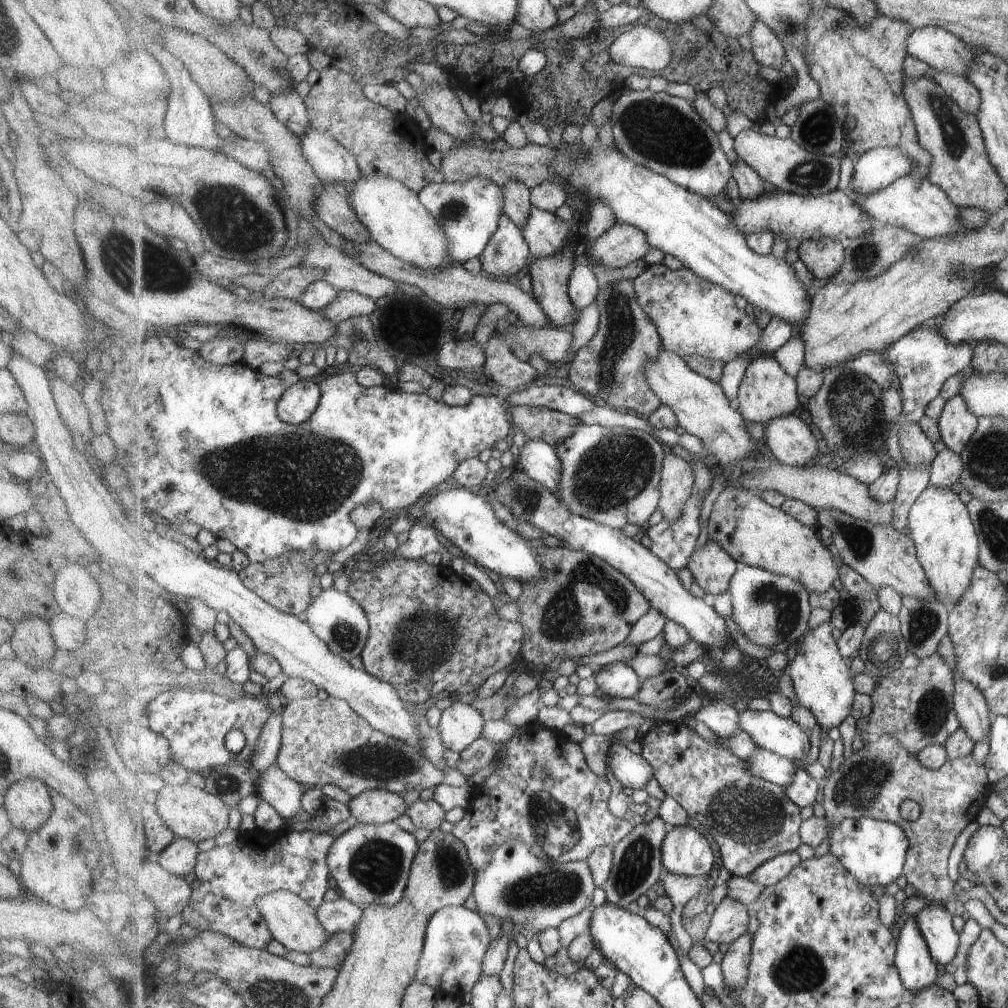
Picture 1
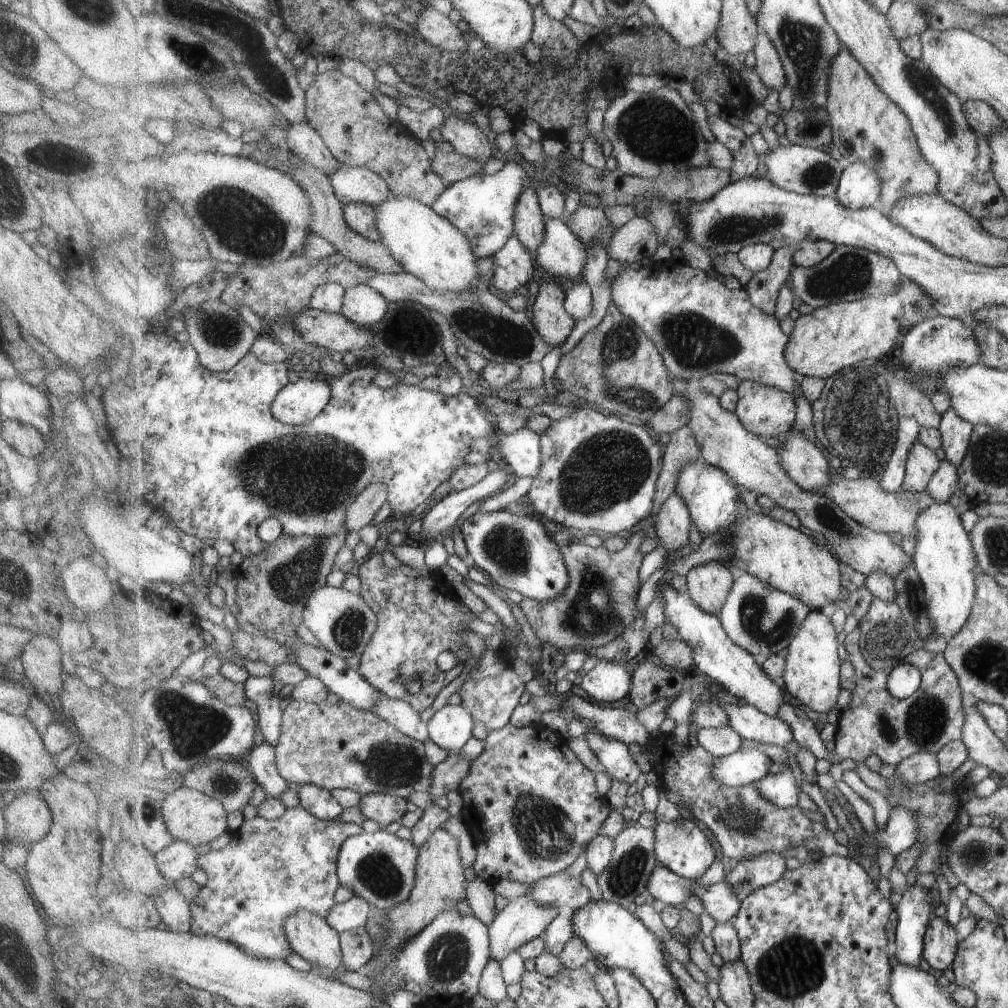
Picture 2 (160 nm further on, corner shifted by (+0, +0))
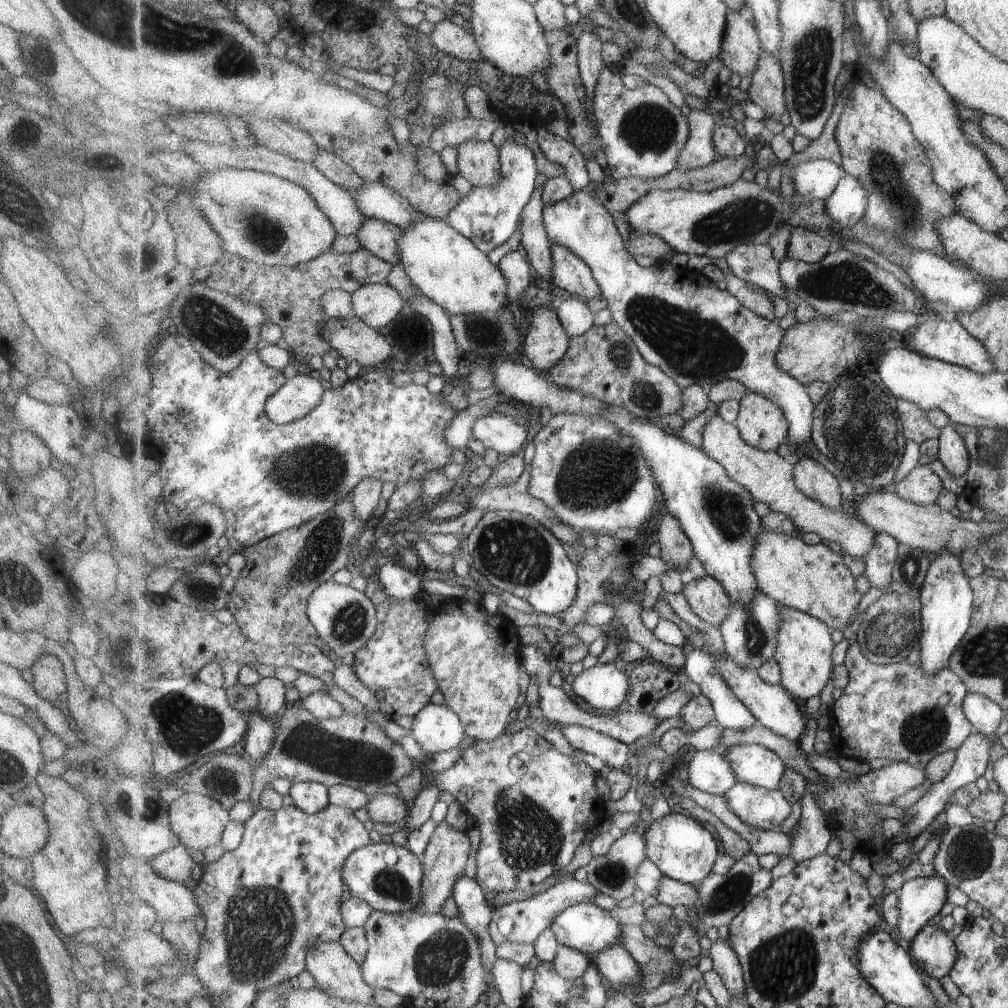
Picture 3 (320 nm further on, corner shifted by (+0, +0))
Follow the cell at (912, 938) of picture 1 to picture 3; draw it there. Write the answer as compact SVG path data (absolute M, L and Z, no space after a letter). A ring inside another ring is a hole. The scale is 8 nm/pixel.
M939 873L928 877L917 877L904 883L898 899L901 938L910 942L918 932L935 918L947 904L949 884Z

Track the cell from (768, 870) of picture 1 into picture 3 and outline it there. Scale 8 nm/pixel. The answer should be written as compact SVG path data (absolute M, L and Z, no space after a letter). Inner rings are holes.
M749 853L740 858L727 874L711 873L698 886L698 899L687 910L694 910L698 914L696 923L682 921L682 926L695 927L699 922L704 923L704 928L717 928L729 925L753 899L765 892L774 883L772 871L761 868L759 855Z

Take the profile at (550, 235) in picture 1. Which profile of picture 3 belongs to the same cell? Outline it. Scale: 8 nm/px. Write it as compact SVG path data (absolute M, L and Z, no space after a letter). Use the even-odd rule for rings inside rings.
M553 243L553 258L554 258L554 278L552 282L559 288L567 290L573 297L581 297L585 301L597 298L602 294L602 288L599 286L598 280L594 277L594 272L591 267L570 249L555 245Z

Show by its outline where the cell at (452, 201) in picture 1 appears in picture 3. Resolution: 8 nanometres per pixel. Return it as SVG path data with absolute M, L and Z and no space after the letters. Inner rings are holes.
M511 125L505 126L505 132L506 140L500 149L503 180L494 187L472 187L471 192L467 196L462 197L458 207L454 208L447 218L447 221L451 225L454 225L460 233L463 233L463 236L474 241L486 253L491 252L495 247L507 242L515 234L517 228L520 228L522 224L522 212L525 210L527 203L530 202L531 196L533 196L533 190L537 188L535 186L535 178L540 173L535 150L529 148L529 146L523 144L517 145L513 142L512 138L516 131L513 130Z

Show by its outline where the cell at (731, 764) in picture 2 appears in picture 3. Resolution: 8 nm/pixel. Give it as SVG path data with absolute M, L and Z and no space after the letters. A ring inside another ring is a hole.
M699 751L688 761L688 781L694 789L721 795L738 783L730 760L725 754Z

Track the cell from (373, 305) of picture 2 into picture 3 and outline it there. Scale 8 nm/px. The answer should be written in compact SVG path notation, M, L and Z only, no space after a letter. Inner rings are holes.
M379 283L362 286L352 293L352 303L356 316L379 332L407 306L407 301L395 287Z

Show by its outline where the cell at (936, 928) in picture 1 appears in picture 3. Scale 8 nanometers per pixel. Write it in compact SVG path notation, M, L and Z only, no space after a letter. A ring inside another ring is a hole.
M938 924L925 925L909 944L910 955L928 978L945 978L958 961L954 937Z

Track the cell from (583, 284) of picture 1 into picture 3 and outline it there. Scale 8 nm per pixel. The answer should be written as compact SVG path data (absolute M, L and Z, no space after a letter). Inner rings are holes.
M581 297L567 298L556 308L556 311L563 328L571 338L584 335L596 325L595 314L589 310L587 301Z

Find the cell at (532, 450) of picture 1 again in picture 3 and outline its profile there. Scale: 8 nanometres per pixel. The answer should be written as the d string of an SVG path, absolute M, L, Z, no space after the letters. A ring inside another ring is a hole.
M501 411L482 416L473 425L473 436L486 448L495 450L501 458L522 452L529 442L529 432L526 425L519 425L510 416L505 416Z

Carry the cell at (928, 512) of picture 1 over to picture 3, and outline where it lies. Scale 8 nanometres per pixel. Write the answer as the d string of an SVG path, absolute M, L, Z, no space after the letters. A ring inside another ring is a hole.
M945 551L936 556L926 572L919 598L922 602L919 664L928 675L938 675L945 667L949 667L951 657L958 650L973 622L974 588L957 555Z

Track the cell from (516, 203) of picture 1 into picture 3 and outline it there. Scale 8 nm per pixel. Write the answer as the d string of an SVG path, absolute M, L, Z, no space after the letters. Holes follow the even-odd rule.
M543 187L533 190L533 196L522 212L522 250L527 255L535 274L550 282L554 278L554 258L550 236L544 223Z

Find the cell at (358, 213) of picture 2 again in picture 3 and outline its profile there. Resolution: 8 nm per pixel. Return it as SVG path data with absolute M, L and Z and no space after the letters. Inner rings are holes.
M366 218L357 236L363 247L375 256L390 262L393 266L401 264L400 240L404 236L402 228L379 219Z

